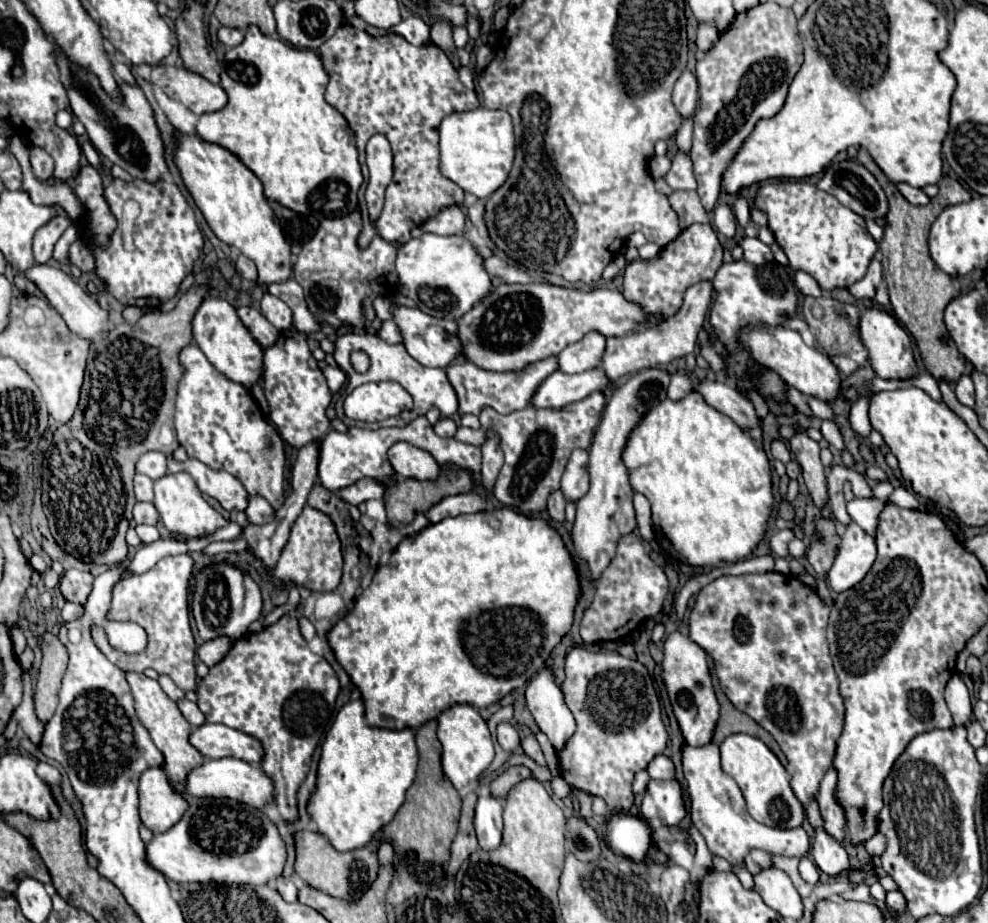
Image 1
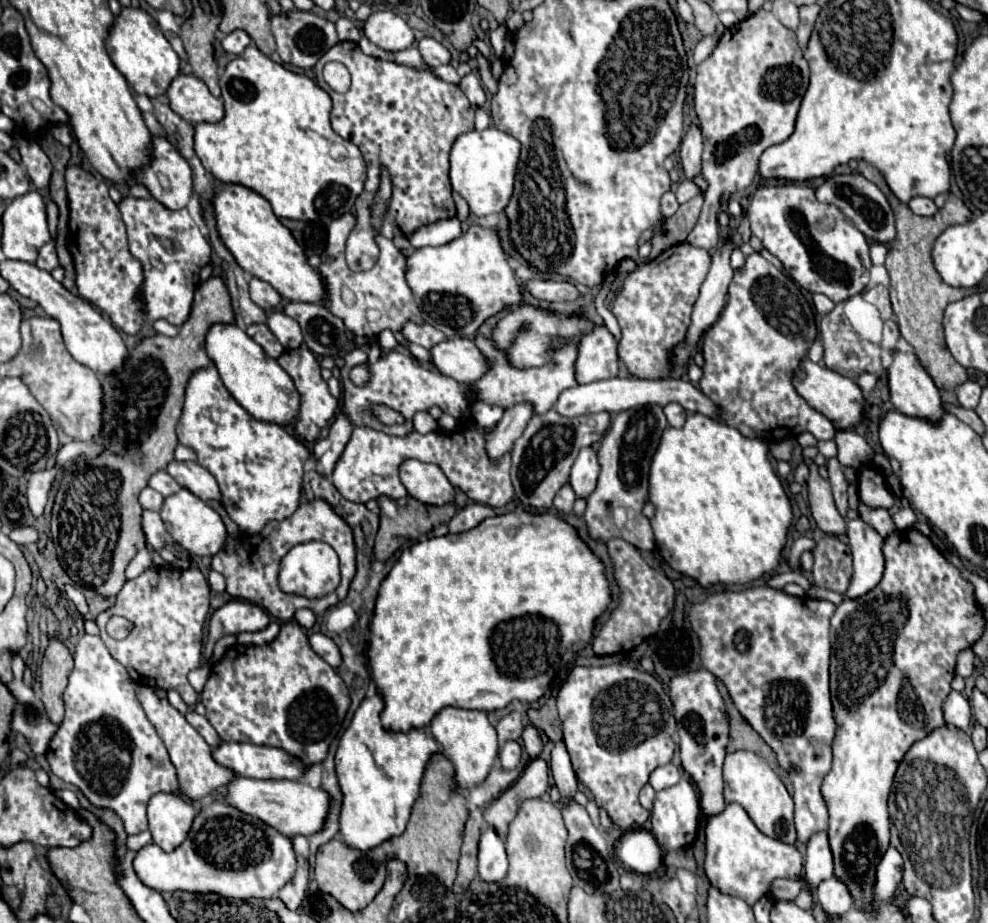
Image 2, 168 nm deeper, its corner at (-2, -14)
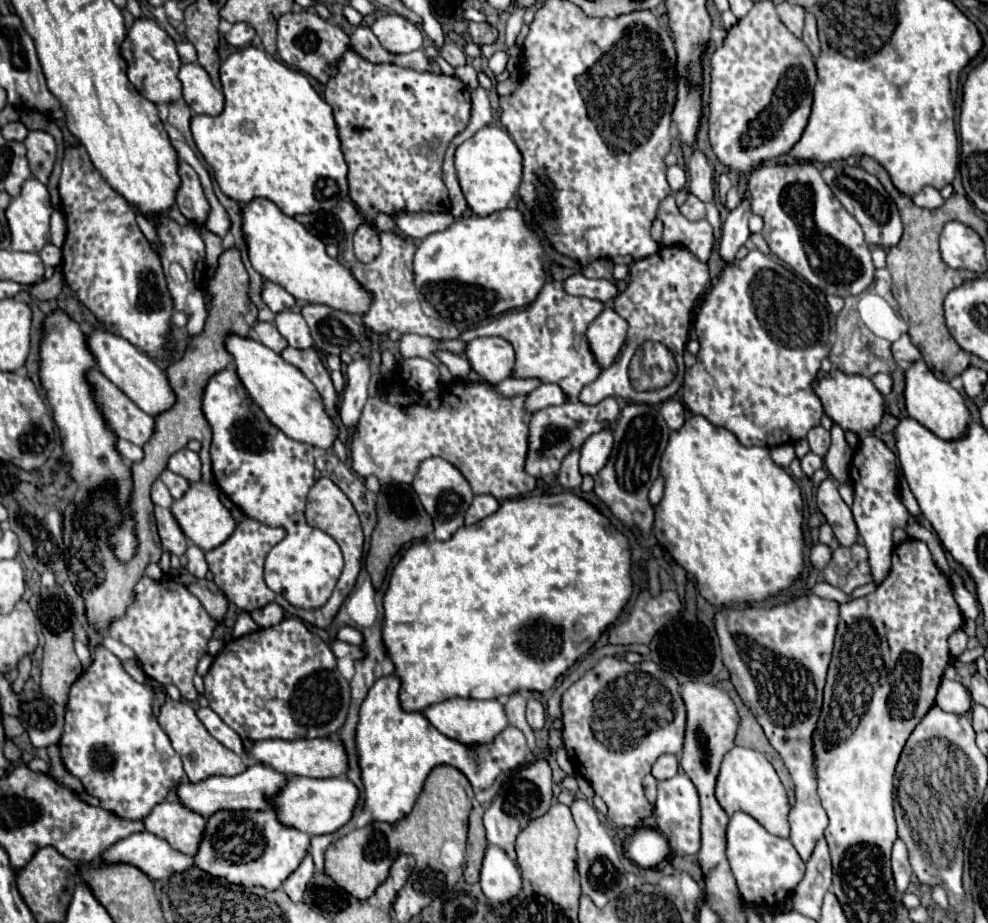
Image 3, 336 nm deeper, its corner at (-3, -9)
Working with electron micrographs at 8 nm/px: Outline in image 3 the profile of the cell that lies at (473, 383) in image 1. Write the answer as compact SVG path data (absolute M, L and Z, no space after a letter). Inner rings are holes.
M550 280L542 288L538 300L534 304L530 304L528 308L524 308L520 312L510 312L506 316L500 316L486 326L464 332L462 336L464 338L500 336L500 338L508 340L516 350L514 378L540 378L542 382L554 382L554 384L560 384L560 388L570 398L578 398L580 390L586 384L594 382L598 378L598 374L602 372L602 368L598 366L598 362L596 362L596 358L590 350L588 338L586 338L586 330L588 330L590 322L602 310L604 310L604 302L564 294L562 280L558 280L558 282ZM548 316L556 318L556 322L558 322L556 332L550 332L546 328Z

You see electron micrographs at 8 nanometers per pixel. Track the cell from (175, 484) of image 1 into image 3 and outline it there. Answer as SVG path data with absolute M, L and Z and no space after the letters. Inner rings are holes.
M194 482L188 492L176 500L172 504L172 514L176 516L180 528L184 530L184 534L202 550L214 550L216 546L220 546L222 542L226 542L230 538L230 534L236 528L236 522L230 514L230 510L220 502L220 492L216 486L212 484L202 484L202 482Z

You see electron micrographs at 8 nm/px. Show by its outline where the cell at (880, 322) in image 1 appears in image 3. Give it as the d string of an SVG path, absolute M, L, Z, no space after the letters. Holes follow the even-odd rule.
M924 360L914 362L908 370L906 370L906 410L910 414L910 418L918 420L922 426L926 426L930 432L934 432L938 438L942 440L956 440L962 438L972 422L970 410L966 406L966 398L956 392L948 382L938 380L930 368L926 366Z

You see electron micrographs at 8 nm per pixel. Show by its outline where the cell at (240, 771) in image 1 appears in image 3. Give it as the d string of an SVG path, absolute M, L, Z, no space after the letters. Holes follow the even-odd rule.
M290 776L286 786L272 802L276 804L280 822L316 836L316 834L330 834L342 828L352 818L358 800L360 800L360 790L346 776L338 778Z

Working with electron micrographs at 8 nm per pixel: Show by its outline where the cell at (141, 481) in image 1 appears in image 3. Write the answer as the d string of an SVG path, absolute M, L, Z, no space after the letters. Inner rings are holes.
M156 480L154 486L152 486L152 502L158 504L158 506L162 506L162 508L170 508L172 502L174 502L174 498L170 496L170 490L160 480Z

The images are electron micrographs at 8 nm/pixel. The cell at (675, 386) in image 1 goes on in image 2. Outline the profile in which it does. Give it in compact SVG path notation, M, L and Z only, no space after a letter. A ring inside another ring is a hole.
M669 403L669 405L665 405L663 411L665 411L667 421L669 421L671 427L683 427L687 413L685 413L685 409L679 403Z

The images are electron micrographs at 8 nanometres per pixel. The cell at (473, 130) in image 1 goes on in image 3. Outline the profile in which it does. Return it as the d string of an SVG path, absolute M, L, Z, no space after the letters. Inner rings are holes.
M486 126L456 148L456 172L468 206L478 216L490 216L508 206L522 180L522 154L500 126Z

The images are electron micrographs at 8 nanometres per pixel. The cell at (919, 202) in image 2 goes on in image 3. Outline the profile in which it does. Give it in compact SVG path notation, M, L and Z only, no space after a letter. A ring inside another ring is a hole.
M932 186L922 188L912 200L914 200L916 206L928 208L928 210L936 210L936 208L940 208L944 204L944 198L940 196L940 192L936 188L932 188Z

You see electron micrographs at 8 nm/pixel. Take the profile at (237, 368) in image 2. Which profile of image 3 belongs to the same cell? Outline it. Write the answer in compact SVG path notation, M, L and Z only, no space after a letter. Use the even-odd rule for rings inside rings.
M236 334L228 336L226 340L228 352L234 356L236 370L244 386L248 388L252 400L264 410L268 420L278 426L286 436L322 448L330 450L334 446L334 440L338 438L340 430L336 422L328 416L324 408L324 400L320 398L320 392L316 386L292 364L284 362L280 354L266 348L264 344L252 340L252 338L240 338Z

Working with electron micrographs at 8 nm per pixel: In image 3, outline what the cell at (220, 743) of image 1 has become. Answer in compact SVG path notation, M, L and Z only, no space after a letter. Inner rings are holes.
M332 736L328 738L302 738L302 740L262 740L256 742L248 752L256 758L256 762L268 764L274 770L288 774L288 776L310 776L310 778L332 778L344 776L348 772L348 754L342 740Z

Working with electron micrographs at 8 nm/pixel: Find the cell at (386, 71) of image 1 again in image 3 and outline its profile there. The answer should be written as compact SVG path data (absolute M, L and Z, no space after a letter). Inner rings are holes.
M348 50L338 64L338 76L326 84L326 102L334 110L342 152L348 164L350 198L366 214L368 224L362 224L354 234L354 252L360 262L372 262L380 252L378 232L370 226L378 212L450 212L448 190L442 182L442 160L452 138L462 132L470 120L470 92L456 76L416 72L394 64L372 64Z

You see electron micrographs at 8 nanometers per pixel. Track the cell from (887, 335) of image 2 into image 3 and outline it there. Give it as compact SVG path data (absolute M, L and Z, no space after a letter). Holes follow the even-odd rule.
M906 334L892 344L892 352L894 352L894 356L896 356L898 360L904 360L904 362L908 362L908 364L918 362L918 360L922 358L922 354L914 348L914 344L910 342L910 338L908 338Z

